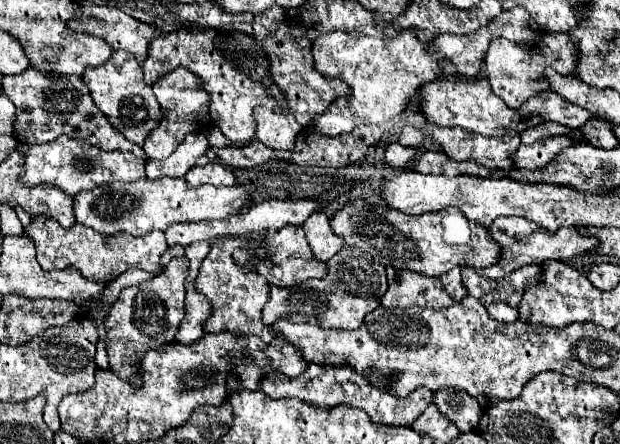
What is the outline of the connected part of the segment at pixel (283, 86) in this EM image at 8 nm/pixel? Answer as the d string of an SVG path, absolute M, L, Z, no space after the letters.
M230 23L224 27L190 27L190 31L198 31L204 35L164 35L150 43L148 59L144 61L144 79L146 85L154 85L162 75L174 71L176 67L186 67L202 79L202 89L210 95L210 119L212 125L218 127L230 141L234 143L250 143L256 131L256 121L252 117L252 109L256 105L268 107L276 113L292 113L300 125L310 127L314 119L318 119L328 105L338 99L350 95L350 87L336 79L320 75L312 65L312 53L308 43L304 41L278 41L274 35L264 31L258 23Z

